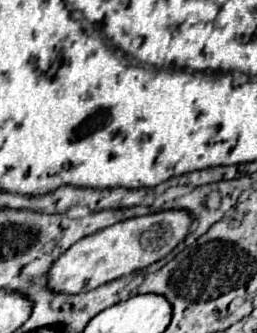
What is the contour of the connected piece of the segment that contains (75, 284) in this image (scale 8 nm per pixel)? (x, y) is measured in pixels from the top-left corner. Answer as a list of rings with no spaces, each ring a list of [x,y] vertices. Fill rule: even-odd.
[[[160,211],[144,217],[120,221],[104,231],[88,235],[64,251],[48,271],[48,289],[76,295],[96,289],[112,279],[130,275],[150,263],[164,259],[188,233],[188,215],[184,211]]]

